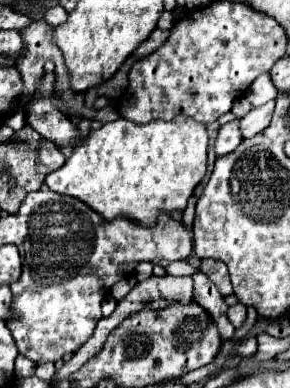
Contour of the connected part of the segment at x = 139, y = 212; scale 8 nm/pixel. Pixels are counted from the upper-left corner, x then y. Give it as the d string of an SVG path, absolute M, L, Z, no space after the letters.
M176 116L170 122L154 120L150 124L136 124L126 118L104 124L100 130L92 130L84 144L74 148L74 154L66 164L46 176L46 186L58 194L72 196L88 204L108 222L118 216L134 220L140 226L152 226L160 214L184 210L194 188L207 172L208 132L204 124L198 124L190 116Z

